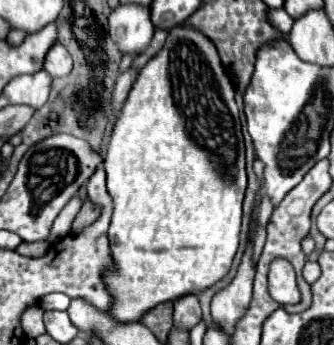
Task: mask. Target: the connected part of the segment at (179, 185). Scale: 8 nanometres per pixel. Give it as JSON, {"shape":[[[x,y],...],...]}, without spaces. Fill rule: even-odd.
{"shape":[[[174,27],[160,49],[156,57],[152,57],[144,69],[140,69],[138,79],[114,123],[114,131],[110,137],[110,145],[106,149],[104,157],[104,169],[108,177],[108,193],[112,197],[112,219],[108,227],[108,243],[110,243],[110,255],[114,261],[114,269],[108,269],[102,277],[106,291],[114,297],[110,315],[116,317],[118,323],[136,323],[140,321],[150,309],[154,309],[160,303],[176,301],[184,295],[200,295],[208,287],[216,285],[220,279],[224,279],[230,271],[232,259],[238,251],[240,243],[240,217],[242,217],[242,199],[246,191],[246,167],[244,167],[244,139],[240,131],[240,117],[238,107],[234,101],[234,85],[230,83],[228,75],[224,73],[224,67],[220,65],[220,57],[216,53],[216,47],[212,41],[208,41],[202,33],[196,33],[194,29]]]}

